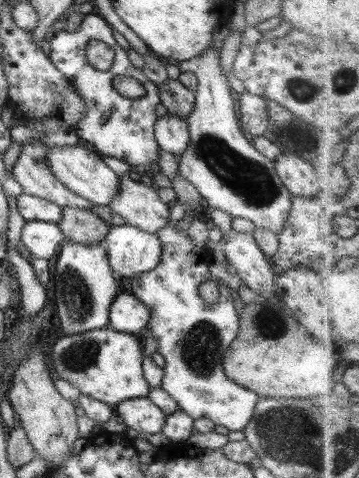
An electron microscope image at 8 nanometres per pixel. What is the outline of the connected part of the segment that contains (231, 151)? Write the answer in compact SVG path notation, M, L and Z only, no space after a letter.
M210 45L201 55L194 57L192 60L189 61L182 61L178 62L177 66L181 70L181 72L191 72L192 74L196 75L198 79L196 88L194 90L195 93L195 107L194 110L191 111L190 116L188 117L187 123L189 126L189 137L190 137L190 144L187 148L187 152L185 155L180 157L178 160L179 166L179 175L182 178L185 178L192 186L194 186L196 192L203 200L204 206L210 206L212 208L218 208L218 210L223 210L228 212L230 216L233 218L244 218L245 220L250 220L252 224L255 225L256 229L262 230L270 230L270 232L274 232L274 234L280 234L280 230L284 228L284 224L286 224L286 217L289 216L289 212L291 211L292 206L292 195L288 192L288 189L282 184L278 173L276 172L274 163L271 160L268 160L265 156L262 156L256 149L252 143L248 142L248 138L244 136L244 132L240 129L241 126L239 125L239 119L236 117L236 109L234 105L236 103L237 96L234 94L233 89L230 88L228 85L228 79L224 76L222 65L220 64L220 53L218 49L214 47L214 45Z

